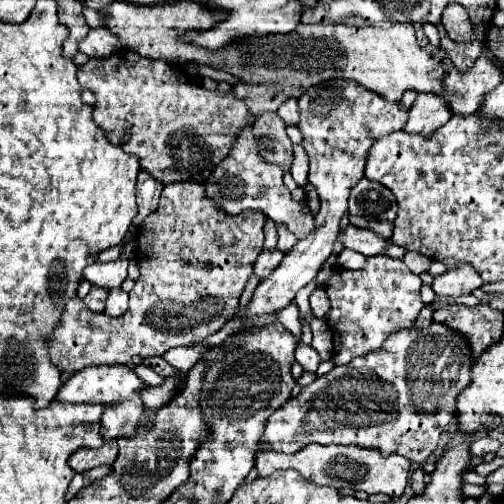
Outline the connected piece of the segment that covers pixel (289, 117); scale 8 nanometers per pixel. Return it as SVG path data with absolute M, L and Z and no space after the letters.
M296 98L284 100L284 104L278 108L278 114L286 124L298 124L298 100Z

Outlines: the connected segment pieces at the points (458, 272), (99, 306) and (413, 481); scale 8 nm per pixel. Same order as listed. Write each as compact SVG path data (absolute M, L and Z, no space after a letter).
M460 264L456 268L446 270L440 276L434 276L432 282L432 290L438 296L464 296L470 294L472 290L480 288L484 282L480 278L480 274L468 266L468 264Z
M92 286L92 290L90 290L88 296L84 298L84 304L86 304L92 312L104 312L104 304L106 304L108 292L110 292L110 290L106 290L106 288Z
M420 466L416 470L412 470L412 474L410 474L410 486L412 486L412 490L416 494L420 494L424 490L424 472L422 472Z

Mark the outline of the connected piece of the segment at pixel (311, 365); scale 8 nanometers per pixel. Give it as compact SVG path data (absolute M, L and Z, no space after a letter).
M298 342L298 348L296 348L296 362L308 370L308 372L314 372L320 364L320 356L318 352L312 348L312 346L306 346L302 342Z

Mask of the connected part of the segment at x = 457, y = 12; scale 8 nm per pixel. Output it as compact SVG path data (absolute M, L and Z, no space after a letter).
M452 4L444 10L442 24L444 24L448 36L456 42L464 42L464 40L472 38L472 24L468 18L468 12L458 4Z

